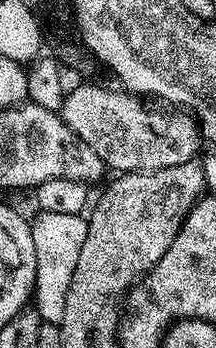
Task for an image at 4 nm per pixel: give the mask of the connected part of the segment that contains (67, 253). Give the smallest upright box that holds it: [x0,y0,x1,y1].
[31,211,88,326]

